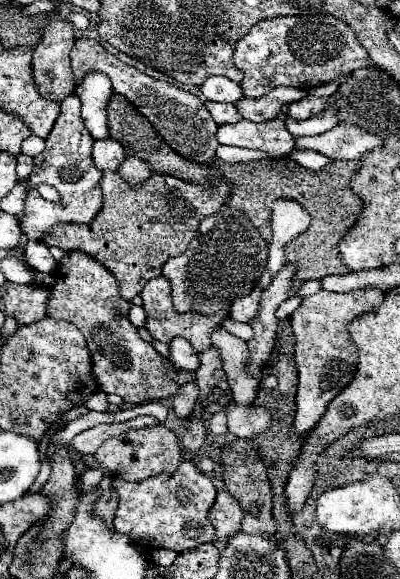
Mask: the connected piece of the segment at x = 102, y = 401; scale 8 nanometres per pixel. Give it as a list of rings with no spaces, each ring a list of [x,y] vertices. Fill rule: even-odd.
[[[95,391],[95,395],[91,395],[91,399],[87,401],[85,407],[87,407],[87,409],[93,409],[93,411],[105,411],[105,409],[109,407],[107,393],[103,393],[103,391]]]

